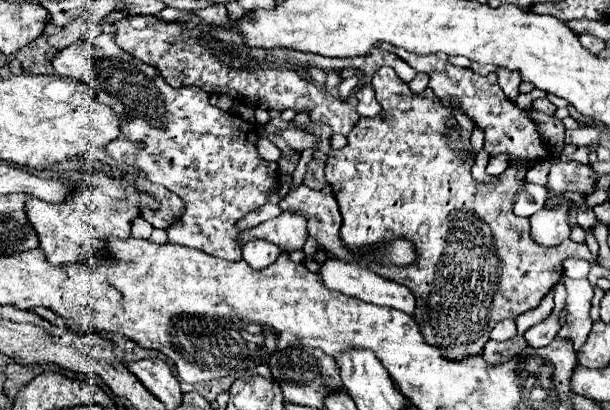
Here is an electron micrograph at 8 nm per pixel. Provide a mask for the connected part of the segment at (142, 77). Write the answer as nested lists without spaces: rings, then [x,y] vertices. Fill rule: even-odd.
[[[101,34],[91,42],[79,42],[65,48],[65,52],[59,52],[51,64],[59,76],[69,76],[93,86],[103,104],[109,104],[119,116],[125,116],[125,136],[109,144],[107,154],[115,160],[141,168],[151,182],[165,186],[185,202],[185,214],[167,228],[169,242],[197,248],[223,260],[241,260],[243,244],[237,222],[245,214],[267,204],[267,196],[277,188],[277,162],[267,162],[259,156],[259,134],[253,130],[253,126],[229,112],[211,106],[209,94],[201,92],[201,88],[173,88],[165,84],[155,68],[133,58],[113,42],[113,36],[107,34]],[[137,140],[145,140],[145,148],[137,150]]]

